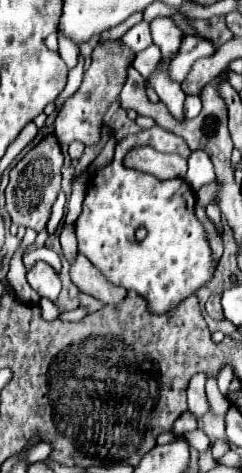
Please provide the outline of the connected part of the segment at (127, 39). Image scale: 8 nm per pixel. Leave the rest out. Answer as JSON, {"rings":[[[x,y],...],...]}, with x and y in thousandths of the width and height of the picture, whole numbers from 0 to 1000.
{"rings":[[[583,44],[545,55],[504,80],[496,80],[504,93],[521,93],[554,114],[570,114],[579,106],[612,101],[628,93],[628,80],[620,80],[620,59],[612,59],[612,47]]]}

